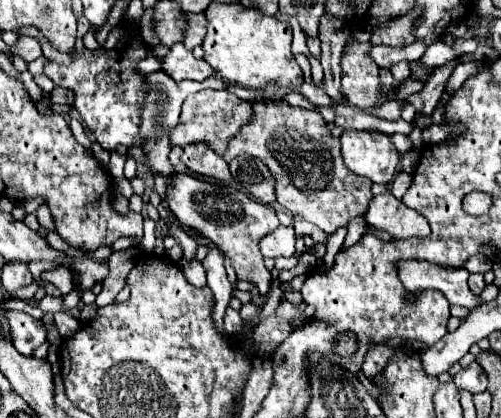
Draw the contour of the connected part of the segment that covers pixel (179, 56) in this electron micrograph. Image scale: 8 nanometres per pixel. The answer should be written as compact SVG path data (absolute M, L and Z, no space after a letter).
M181 42L173 44L163 58L163 72L167 72L175 82L181 80L205 80L213 74L213 68L205 60L197 60Z

